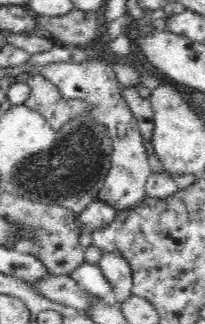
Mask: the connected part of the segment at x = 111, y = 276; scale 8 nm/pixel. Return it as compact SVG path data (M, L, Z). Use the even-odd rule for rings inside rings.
M105 252L99 265L104 277L112 285L115 302L121 306L133 293L133 272L130 263L120 253Z

